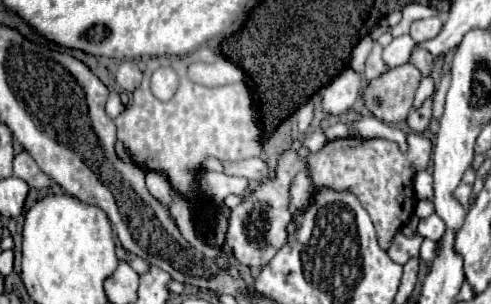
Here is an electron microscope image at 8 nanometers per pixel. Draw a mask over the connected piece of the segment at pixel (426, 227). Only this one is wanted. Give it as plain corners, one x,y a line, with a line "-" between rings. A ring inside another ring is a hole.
436,212
430,214
428,218
420,220
420,224
418,224
418,234
424,236
424,238
430,238
434,242
440,240
444,232
446,232
446,224
444,224
444,220

